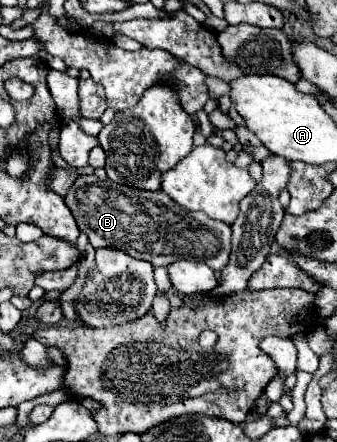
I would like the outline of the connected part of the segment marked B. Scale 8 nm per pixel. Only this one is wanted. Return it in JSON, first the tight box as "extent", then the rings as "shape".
{"extent":[66,176,230,272],"shape":[[[78,176],[66,204],[76,218],[80,232],[92,240],[94,248],[118,248],[134,258],[148,260],[154,266],[170,266],[176,260],[204,262],[220,272],[230,254],[230,226],[204,216],[202,212],[188,212],[168,198],[164,192],[134,190],[112,180],[92,176]]]}

